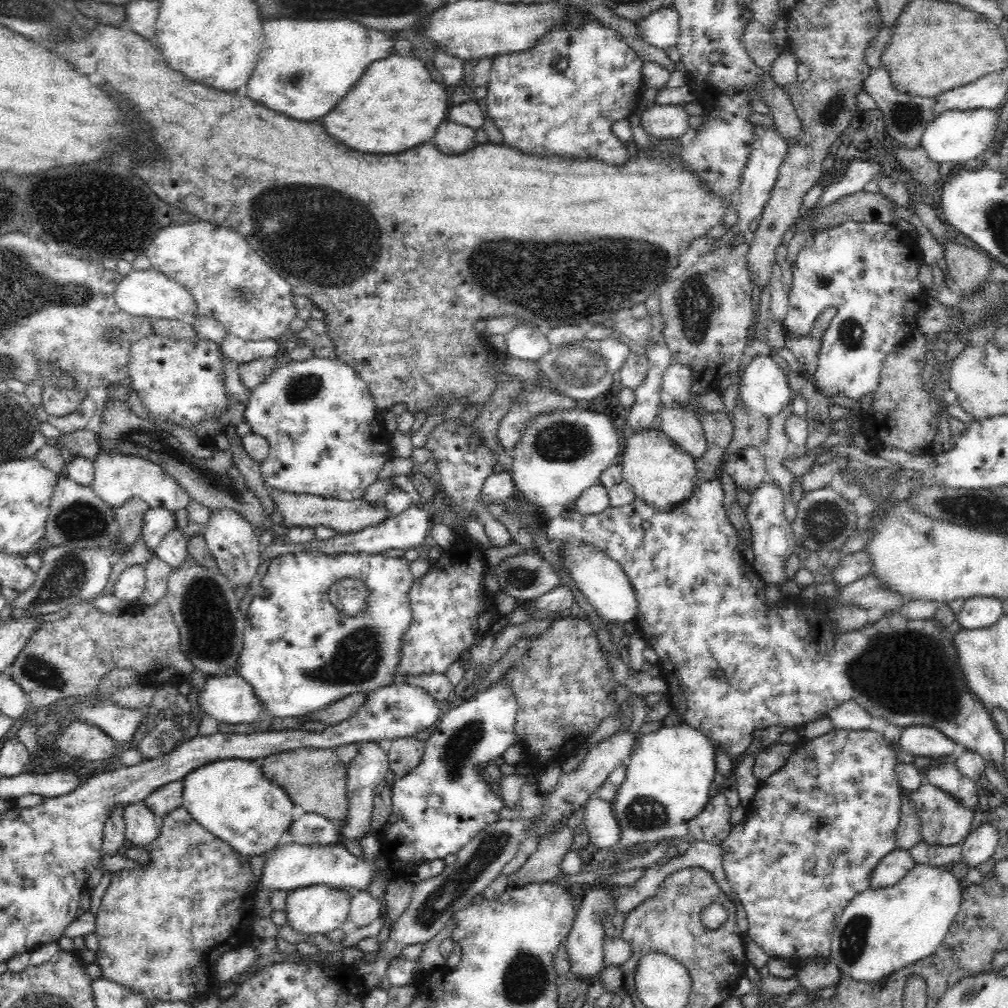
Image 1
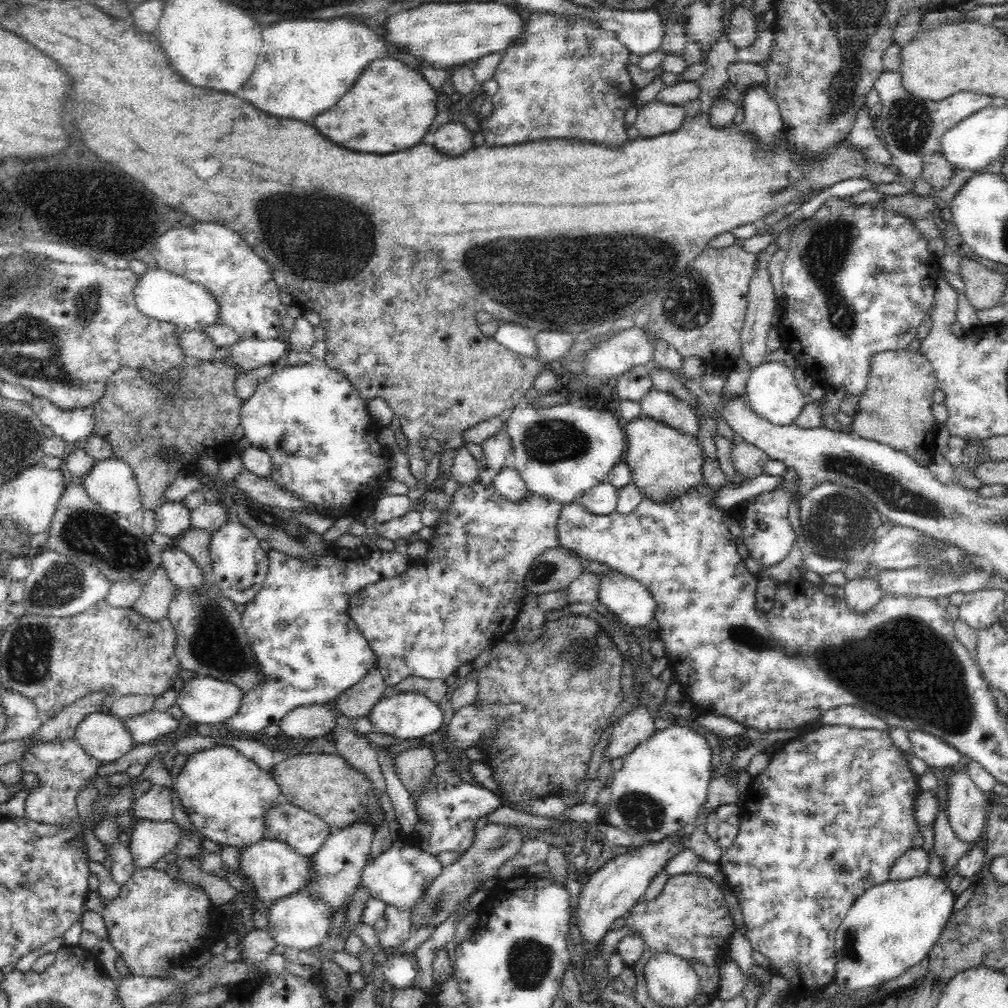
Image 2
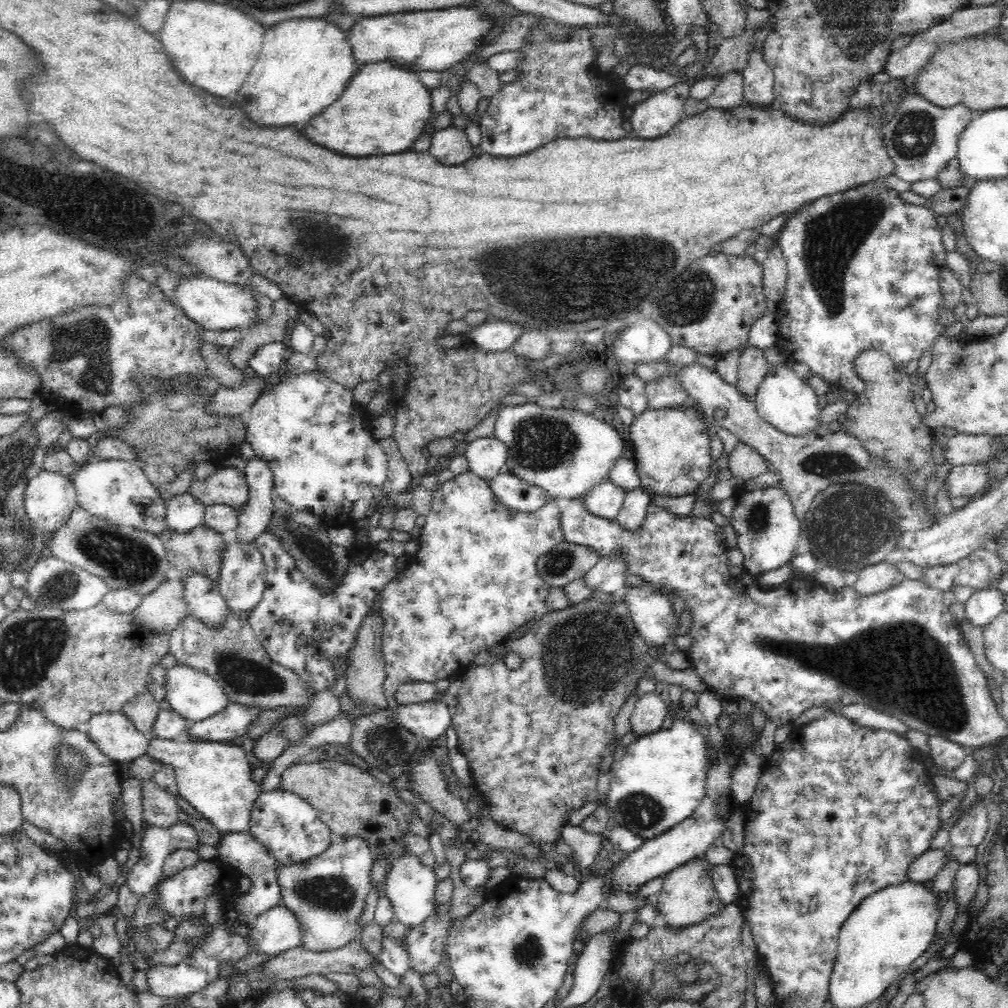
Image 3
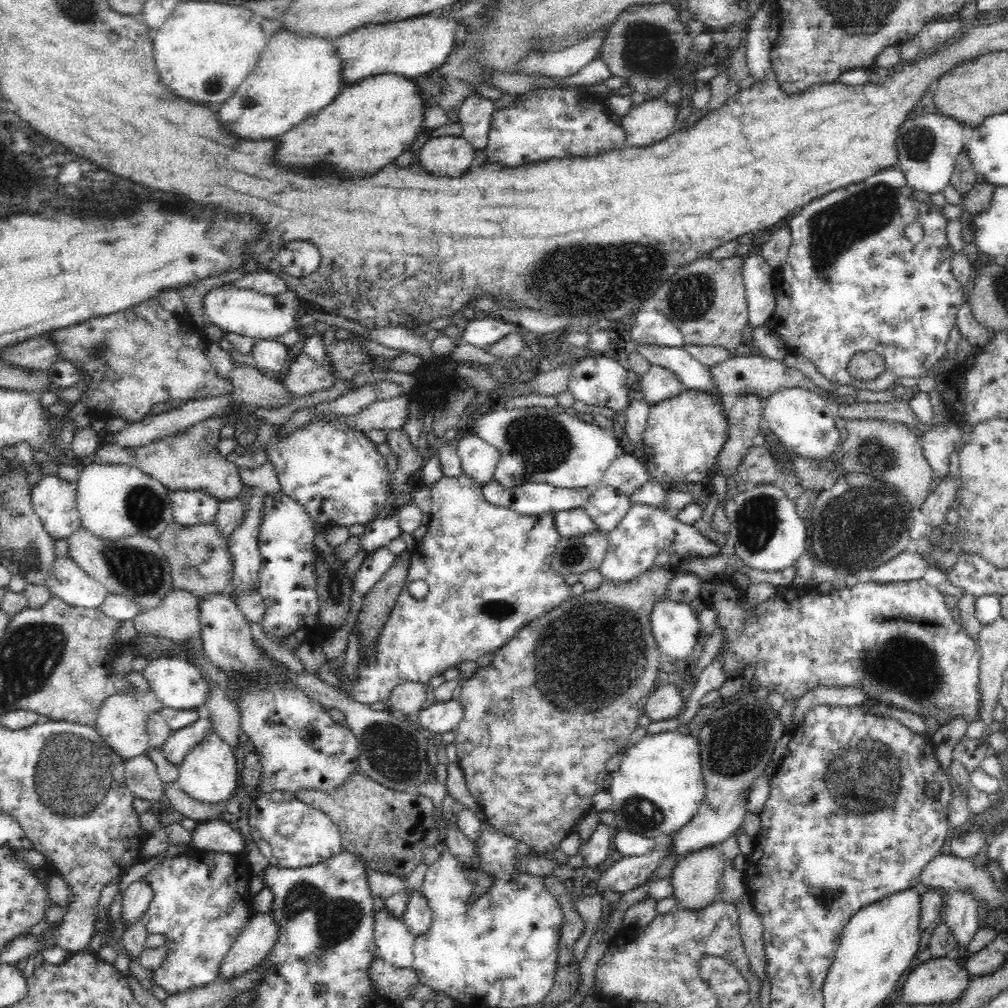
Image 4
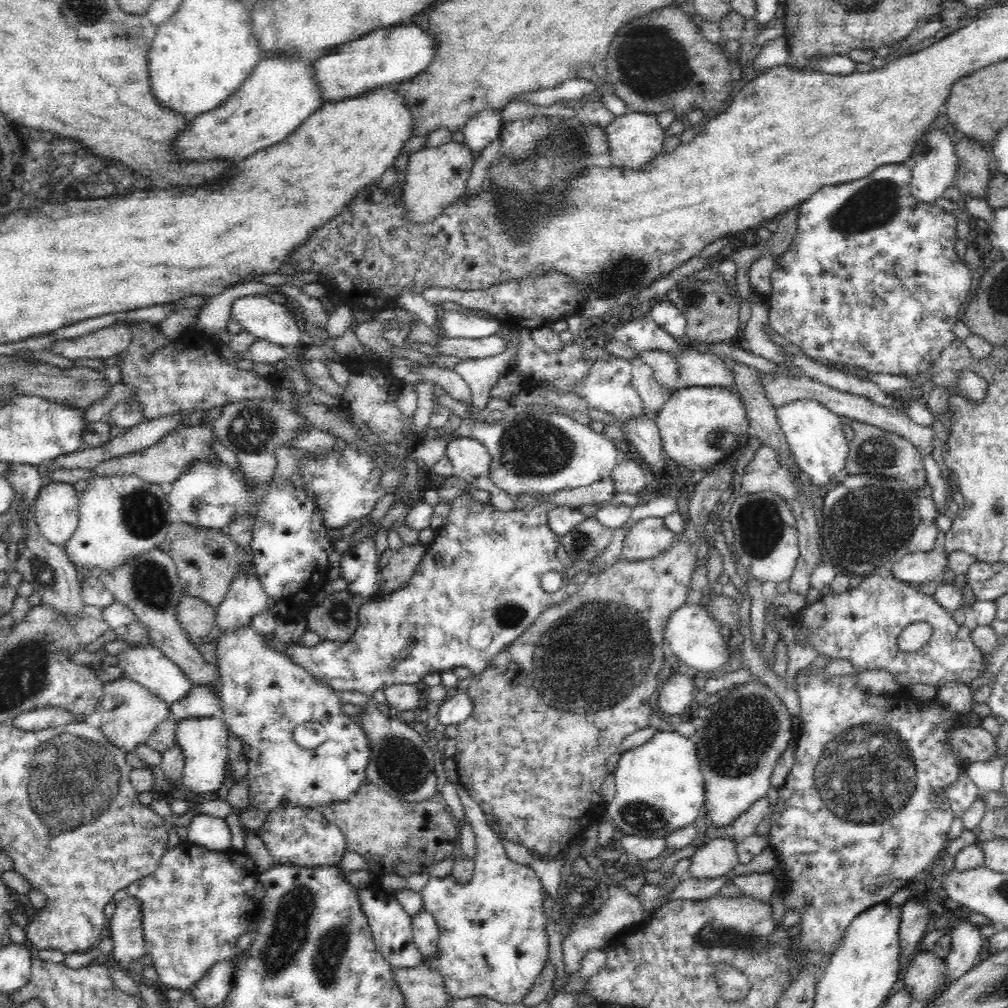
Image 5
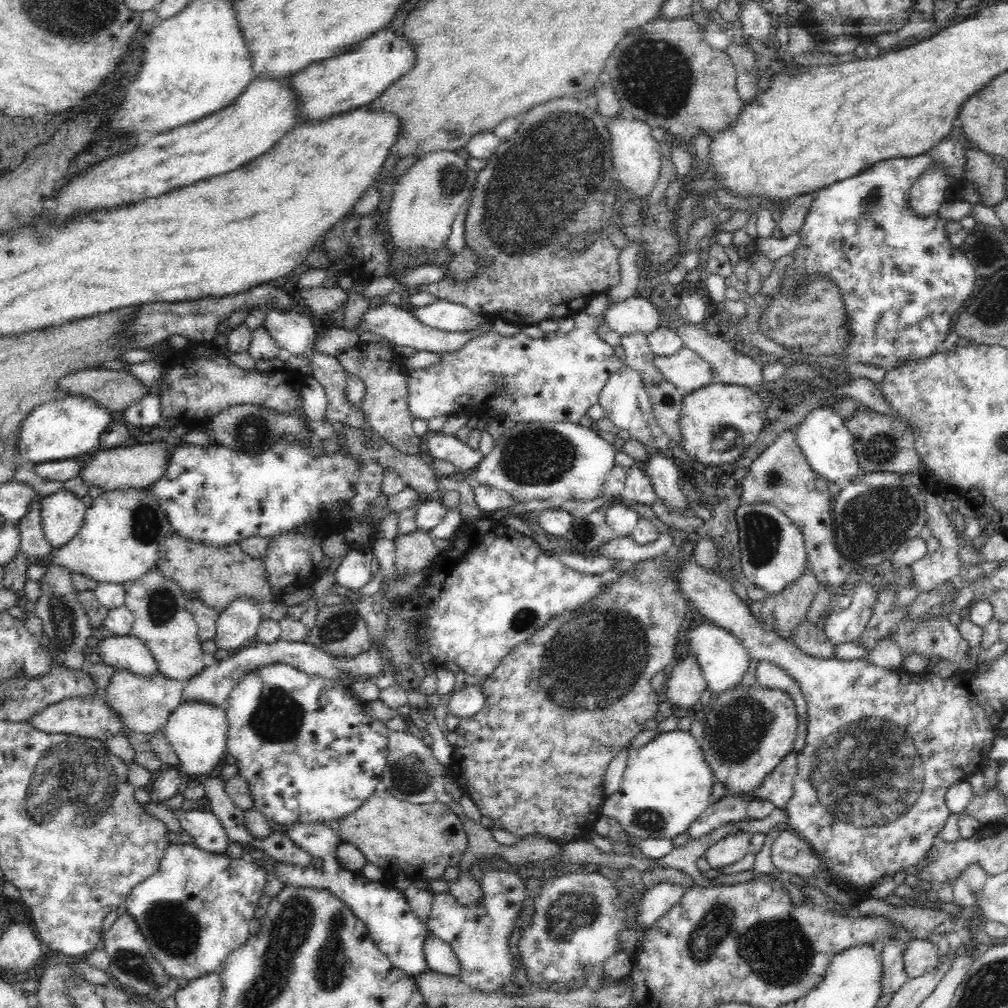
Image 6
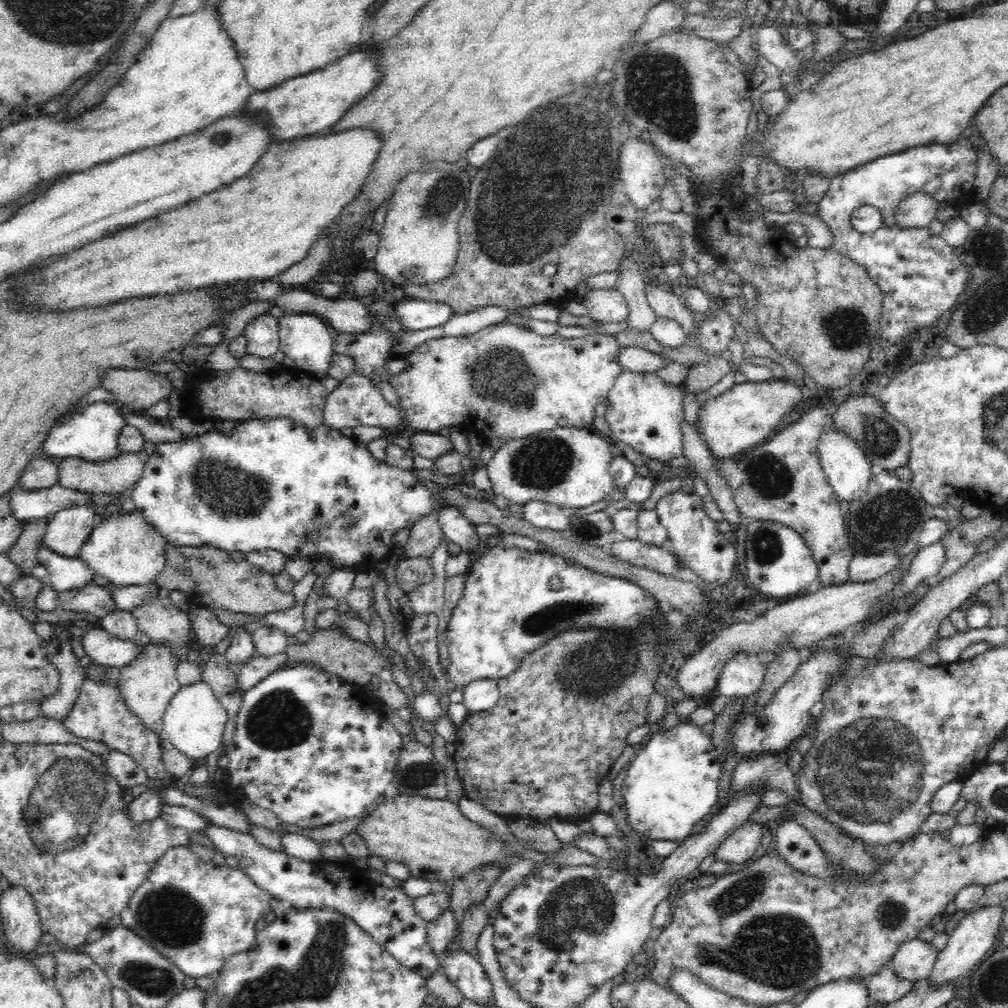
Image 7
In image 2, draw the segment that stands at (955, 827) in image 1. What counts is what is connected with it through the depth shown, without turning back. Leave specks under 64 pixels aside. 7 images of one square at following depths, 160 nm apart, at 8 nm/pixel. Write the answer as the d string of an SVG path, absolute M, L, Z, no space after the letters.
M940 811L933 822L935 843L934 853L942 861L943 871L952 873L957 868L958 861L968 852L970 846L966 842L958 840L954 835L947 813Z

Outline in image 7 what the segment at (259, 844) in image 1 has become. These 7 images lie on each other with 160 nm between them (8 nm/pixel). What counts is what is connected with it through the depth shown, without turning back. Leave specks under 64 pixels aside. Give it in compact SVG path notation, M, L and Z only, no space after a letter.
M202 680L180 687L170 699L162 717L162 736L193 761L204 759L223 744L222 737L226 725L226 711L217 701L211 686Z

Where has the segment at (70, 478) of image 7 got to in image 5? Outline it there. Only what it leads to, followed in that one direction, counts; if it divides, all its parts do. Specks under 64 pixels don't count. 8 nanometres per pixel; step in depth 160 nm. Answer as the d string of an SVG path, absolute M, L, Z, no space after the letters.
M191 422L170 430L160 442L147 449L128 452L118 458L101 462L92 469L92 472L103 477L135 475L143 481L169 487L178 478L178 475L186 470L186 466L192 460L216 460L216 454L210 449L210 442L216 442L216 440L214 433L210 431L210 426L200 427Z

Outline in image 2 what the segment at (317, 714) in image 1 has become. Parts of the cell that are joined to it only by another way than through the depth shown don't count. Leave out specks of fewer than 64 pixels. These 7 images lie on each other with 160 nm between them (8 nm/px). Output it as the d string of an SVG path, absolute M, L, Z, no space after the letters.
M372 666L354 686L346 688L336 698L335 708L349 719L366 716L382 700L386 688L384 677Z

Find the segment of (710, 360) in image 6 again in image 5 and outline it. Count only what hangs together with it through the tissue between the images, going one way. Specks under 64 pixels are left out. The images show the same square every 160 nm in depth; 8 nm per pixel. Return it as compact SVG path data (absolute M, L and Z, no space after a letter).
M725 354L716 355L724 361L726 369L730 369L732 375L734 375L734 385L736 386L742 404L744 404L750 426L752 426L752 430L756 431L756 436L760 438L764 445L773 446L773 449L777 451L778 458L780 458L782 463L785 463L785 466L796 468L797 462L788 446L786 435L782 432L777 417L777 408L770 403L770 399L766 395L764 382L761 381L762 373L747 364L742 364L739 360L734 360L731 356L725 356Z

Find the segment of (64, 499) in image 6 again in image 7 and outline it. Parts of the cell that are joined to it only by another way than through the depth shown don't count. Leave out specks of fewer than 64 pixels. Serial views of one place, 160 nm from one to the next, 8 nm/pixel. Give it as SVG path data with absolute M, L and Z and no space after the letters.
M73 506L47 518L43 545L66 558L79 558L79 552L96 528L92 506Z

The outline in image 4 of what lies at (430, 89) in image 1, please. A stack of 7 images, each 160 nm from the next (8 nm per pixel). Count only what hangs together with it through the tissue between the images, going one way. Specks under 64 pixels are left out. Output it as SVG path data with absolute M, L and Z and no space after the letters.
M394 73L388 74L379 74L374 76L374 78L366 78L366 80L362 80L362 82L358 82L358 84L353 84L350 86L344 86L343 89L338 93L338 96L334 98L334 102L331 102L324 108L324 110L320 110L316 116L312 116L312 118L308 118L308 120L304 120L302 124L298 124L298 126L294 126L292 130L288 130L278 142L280 142L280 146L278 146L278 150L276 150L276 164L278 166L282 166L282 168L312 168L312 166L316 166L316 164L322 164L322 166L332 166L334 170L338 170L344 178L348 178L348 176L360 176L360 178L364 178L364 176L368 176L368 174L376 174L378 170L382 170L386 164L392 164L406 148L410 148L410 144L416 140L416 136L418 136L418 132L421 132L424 122L424 112L426 108L424 108L424 101L422 101L422 95L418 93L418 87L416 87L416 83L412 81L412 79L407 79L402 75L397 75Z

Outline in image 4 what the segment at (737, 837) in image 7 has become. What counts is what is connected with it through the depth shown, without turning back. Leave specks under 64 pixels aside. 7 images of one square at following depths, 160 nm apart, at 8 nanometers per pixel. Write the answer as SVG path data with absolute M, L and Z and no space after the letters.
M720 843L687 854L675 865L671 881L680 909L700 910L715 901L716 886L728 868Z

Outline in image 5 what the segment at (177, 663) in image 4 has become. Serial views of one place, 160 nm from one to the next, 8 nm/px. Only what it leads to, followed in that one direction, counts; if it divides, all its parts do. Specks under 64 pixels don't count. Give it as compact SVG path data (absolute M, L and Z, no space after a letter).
M151 644L128 645L116 658L123 676L146 687L169 705L190 690L190 679Z

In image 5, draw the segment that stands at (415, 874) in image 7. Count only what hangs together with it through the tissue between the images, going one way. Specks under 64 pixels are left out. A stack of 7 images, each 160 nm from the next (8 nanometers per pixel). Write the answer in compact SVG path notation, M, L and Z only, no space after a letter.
M372 783L361 786L348 802L324 808L322 814L342 831L349 850L365 858L365 868L376 877L392 873L406 879L427 872L427 867L459 851L459 830L444 803L439 799L426 802L404 802L391 798Z

